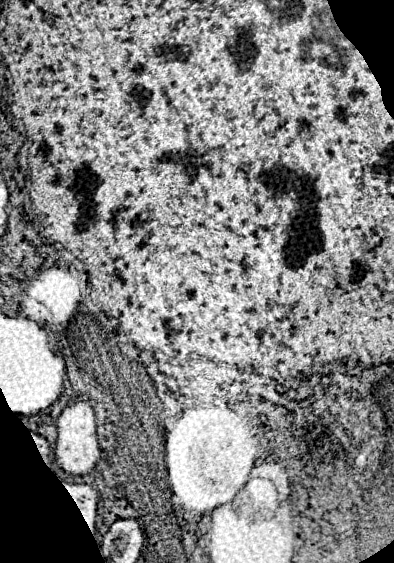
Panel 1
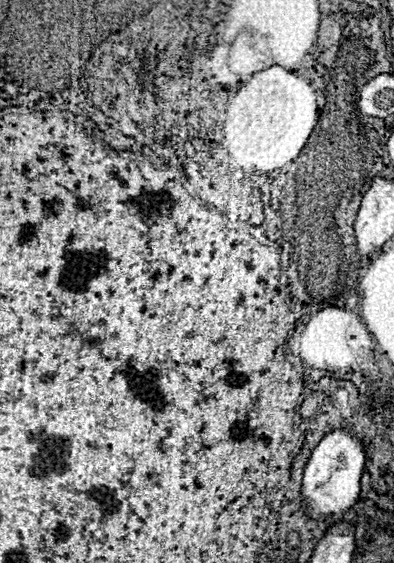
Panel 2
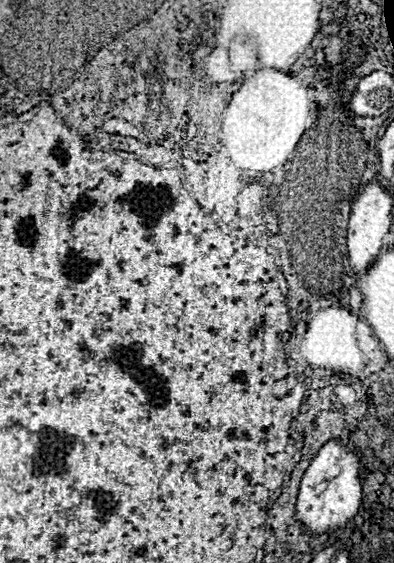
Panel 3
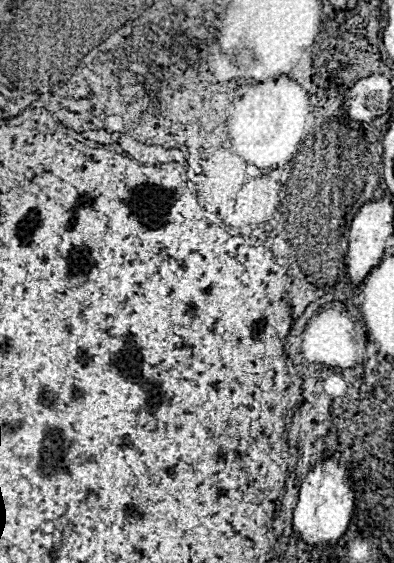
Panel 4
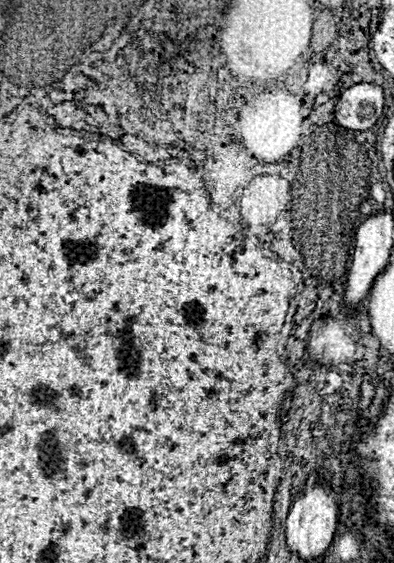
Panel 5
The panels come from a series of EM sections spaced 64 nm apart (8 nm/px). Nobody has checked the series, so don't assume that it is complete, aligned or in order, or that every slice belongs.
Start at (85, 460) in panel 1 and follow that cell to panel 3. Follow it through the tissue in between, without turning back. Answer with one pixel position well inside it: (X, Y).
(370, 217)

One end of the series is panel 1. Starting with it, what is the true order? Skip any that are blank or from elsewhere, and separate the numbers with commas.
1, 2, 3, 4, 5

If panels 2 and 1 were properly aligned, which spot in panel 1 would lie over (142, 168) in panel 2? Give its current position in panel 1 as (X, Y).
(305, 357)

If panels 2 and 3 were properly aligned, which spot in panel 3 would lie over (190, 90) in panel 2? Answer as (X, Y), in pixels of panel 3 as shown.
(191, 89)

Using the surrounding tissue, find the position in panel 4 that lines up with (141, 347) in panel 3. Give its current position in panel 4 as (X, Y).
(140, 350)

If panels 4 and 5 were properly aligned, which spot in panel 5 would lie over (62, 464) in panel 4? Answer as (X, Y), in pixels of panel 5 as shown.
(60, 465)

